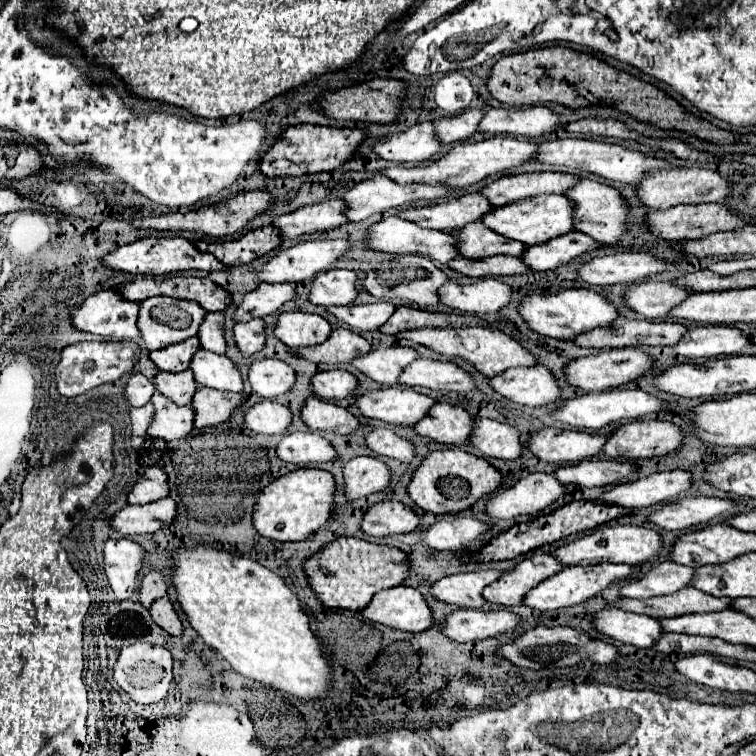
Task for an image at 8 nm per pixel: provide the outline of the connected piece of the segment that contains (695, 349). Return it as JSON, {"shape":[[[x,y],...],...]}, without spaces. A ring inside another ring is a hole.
{"shape":[[[697,326],[687,330],[683,338],[673,346],[679,356],[685,358],[719,358],[731,356],[747,348],[749,338],[733,326]]]}

